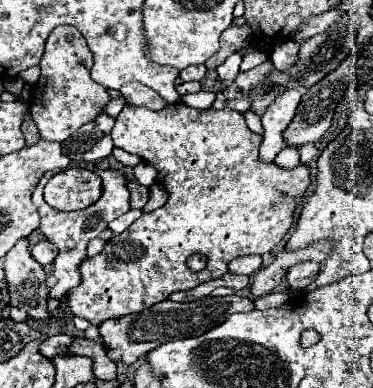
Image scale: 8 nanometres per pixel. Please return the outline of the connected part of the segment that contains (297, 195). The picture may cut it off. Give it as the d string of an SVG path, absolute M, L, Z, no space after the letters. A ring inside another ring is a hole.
M179 102L179 104L169 104L169 106L165 106L165 108L159 110L159 112L153 112L153 110L147 110L147 108L139 108L139 106L127 104L127 106L121 110L121 114L117 116L115 126L113 126L113 130L111 130L111 136L113 136L113 142L115 142L117 148L123 148L125 152L137 154L139 158L143 158L145 162L149 162L153 168L157 168L157 172L159 172L158 182L169 192L169 198L167 198L167 202L165 202L161 208L157 208L157 210L153 210L153 212L147 212L147 214L143 214L139 220L135 220L123 234L113 236L113 238L105 244L105 250L103 250L99 256L93 256L93 258L83 260L83 264L81 264L81 278L83 278L83 282L79 284L79 288L73 288L73 290L67 294L67 302L69 302L69 308L71 308L71 312L73 312L75 316L81 316L81 318L89 320L93 326L97 326L97 324L101 324L103 320L109 320L109 318L121 318L121 316L125 316L125 314L133 314L133 312L141 312L141 310L145 310L145 308L151 308L153 304L165 300L171 292L177 292L177 290L191 290L191 288L195 288L195 286L199 286L199 284L203 284L203 282L207 282L207 280L221 278L221 276L225 276L225 274L229 272L227 264L229 264L233 258L251 256L251 254L259 254L259 256L261 256L261 254L271 252L275 246L279 246L279 242L281 242L281 240L285 238L285 234L289 232L289 228L291 228L291 224L293 224L293 214L295 214L299 202L303 200L303 196L305 196L305 192L307 192L307 188L309 188L309 184L311 184L311 166L307 166L307 164L297 164L295 168L289 170L289 168L277 166L275 162L263 162L263 160L259 158L259 146L261 146L261 142L263 142L263 136L257 136L255 132L251 132L251 130L247 128L247 124L245 124L243 114L239 114L239 112L235 112L235 110L211 110L211 108L207 108L207 110L195 112L195 108L189 108L189 106L185 106L183 102ZM193 252L199 252L199 254L205 254L205 256L207 256L207 266L205 266L205 270L201 270L201 272L191 272L191 270L187 268L185 260L187 260Z

